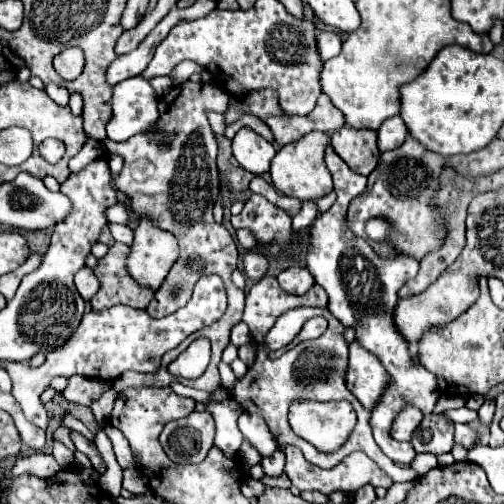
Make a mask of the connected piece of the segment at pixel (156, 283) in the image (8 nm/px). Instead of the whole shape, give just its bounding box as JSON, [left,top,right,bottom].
[127,219,179,291]

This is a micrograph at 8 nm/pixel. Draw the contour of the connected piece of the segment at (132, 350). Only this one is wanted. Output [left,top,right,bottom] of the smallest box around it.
[3,275,227,430]

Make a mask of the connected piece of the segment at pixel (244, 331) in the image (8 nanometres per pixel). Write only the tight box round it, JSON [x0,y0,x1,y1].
[231,321,251,347]

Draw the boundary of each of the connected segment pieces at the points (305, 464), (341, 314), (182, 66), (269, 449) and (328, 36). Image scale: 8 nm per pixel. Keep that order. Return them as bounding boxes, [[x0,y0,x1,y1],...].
[[281,447,393,495],[307,145,439,465],[171,61,203,83],[239,411,277,455],[315,31,341,61]]

